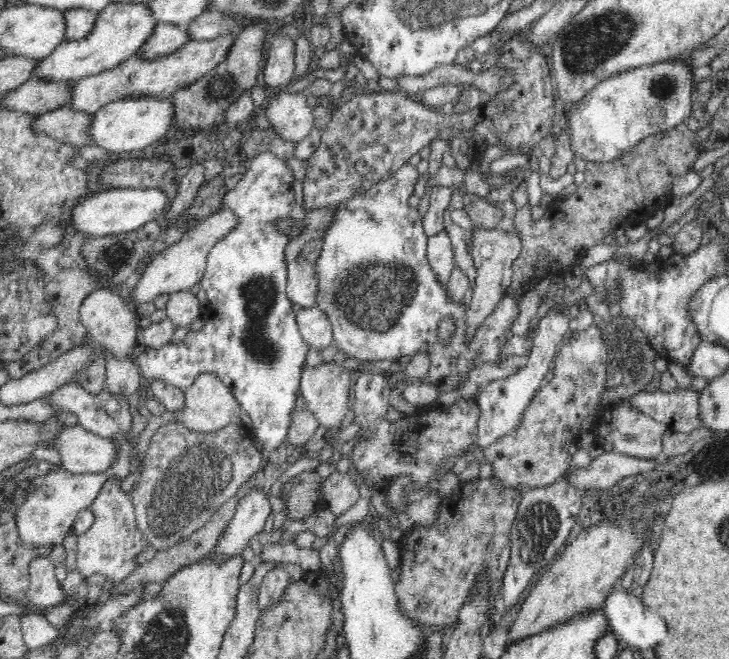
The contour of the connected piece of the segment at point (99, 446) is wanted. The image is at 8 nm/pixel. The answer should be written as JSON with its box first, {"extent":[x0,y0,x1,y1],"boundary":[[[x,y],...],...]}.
{"extent":[53,425,117,473],"boundary":[[[82,425],[64,426],[53,438],[62,466],[71,473],[101,473],[113,463],[117,448],[113,437],[87,431]]]}

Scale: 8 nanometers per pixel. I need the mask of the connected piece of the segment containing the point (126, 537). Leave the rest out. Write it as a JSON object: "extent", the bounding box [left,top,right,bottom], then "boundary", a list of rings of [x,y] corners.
{"extent":[76,476,149,584],"boundary":[[[111,476],[103,482],[102,488],[95,496],[90,508],[94,515],[94,522],[85,534],[78,537],[78,557],[76,569],[83,577],[91,577],[94,574],[101,574],[106,577],[106,581],[114,581],[114,584],[121,583],[128,576],[134,573],[139,567],[138,556],[149,550],[148,540],[145,540],[144,534],[139,532],[136,527],[136,515],[134,515],[134,505],[132,504],[131,493],[126,493],[120,489],[120,478]]]}

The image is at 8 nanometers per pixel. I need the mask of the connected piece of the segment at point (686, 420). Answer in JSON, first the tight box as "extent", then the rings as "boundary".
{"extent":[627,390,701,433],"boundary":[[[675,390],[671,393],[656,392],[656,394],[650,394],[650,392],[639,392],[633,394],[627,399],[627,404],[631,408],[636,408],[648,415],[654,420],[666,424],[668,428],[676,432],[692,433],[698,430],[701,424],[699,419],[699,392],[700,390]]]}

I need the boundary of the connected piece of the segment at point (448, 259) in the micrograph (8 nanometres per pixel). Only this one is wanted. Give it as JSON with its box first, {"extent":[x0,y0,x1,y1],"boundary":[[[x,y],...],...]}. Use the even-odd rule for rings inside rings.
{"extent":[427,230,455,285],"boundary":[[[445,230],[428,238],[427,259],[439,283],[446,285],[455,264],[451,240]]]}

